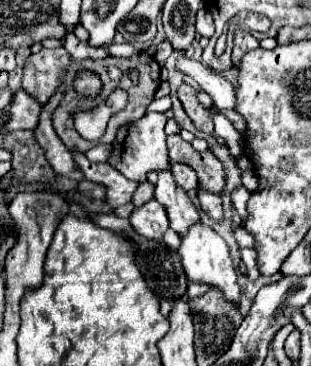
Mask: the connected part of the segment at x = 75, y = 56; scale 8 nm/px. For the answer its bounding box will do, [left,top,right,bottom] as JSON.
[63,30,107,62]

